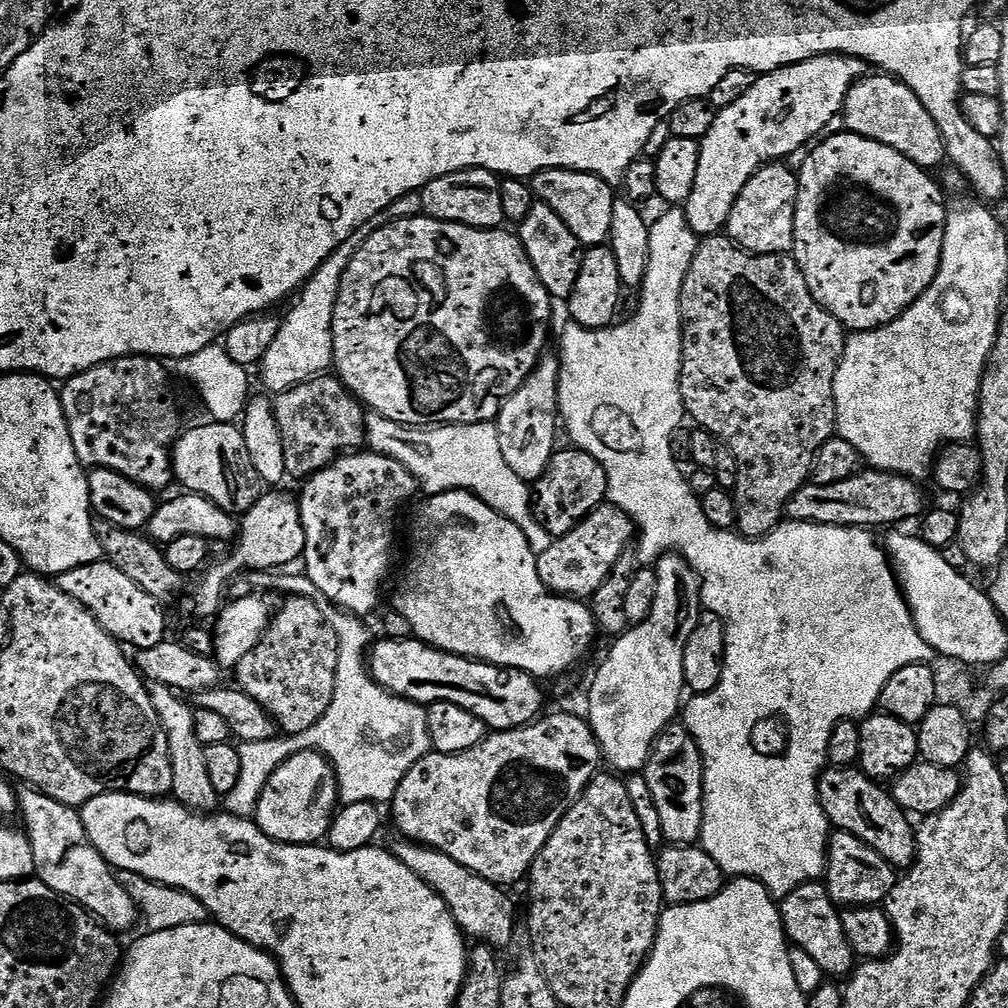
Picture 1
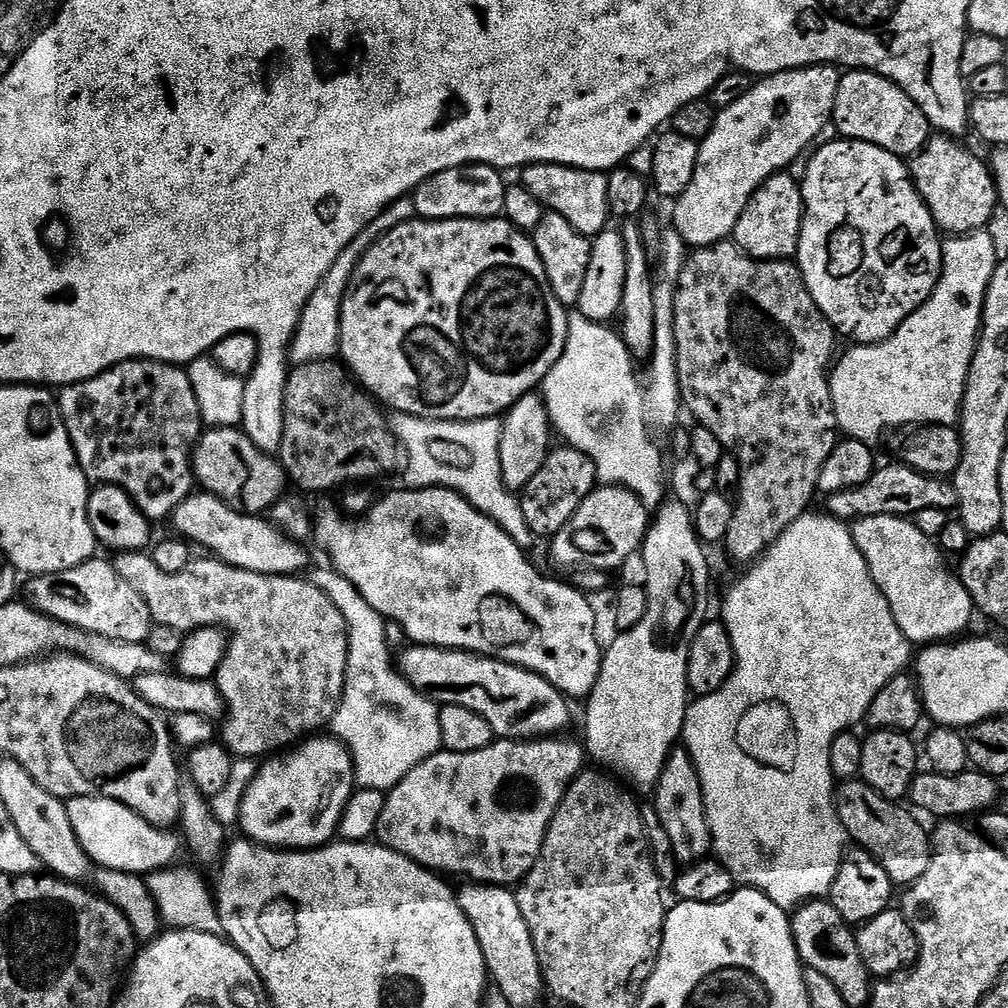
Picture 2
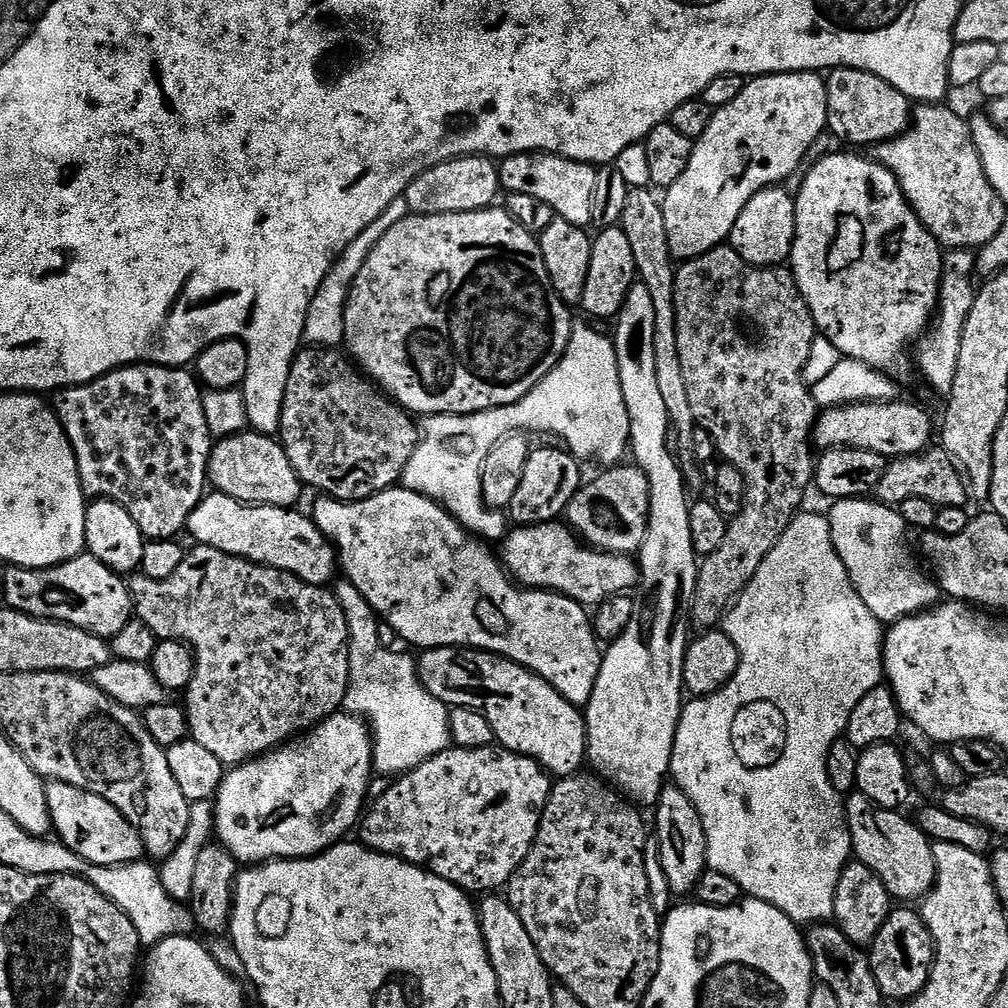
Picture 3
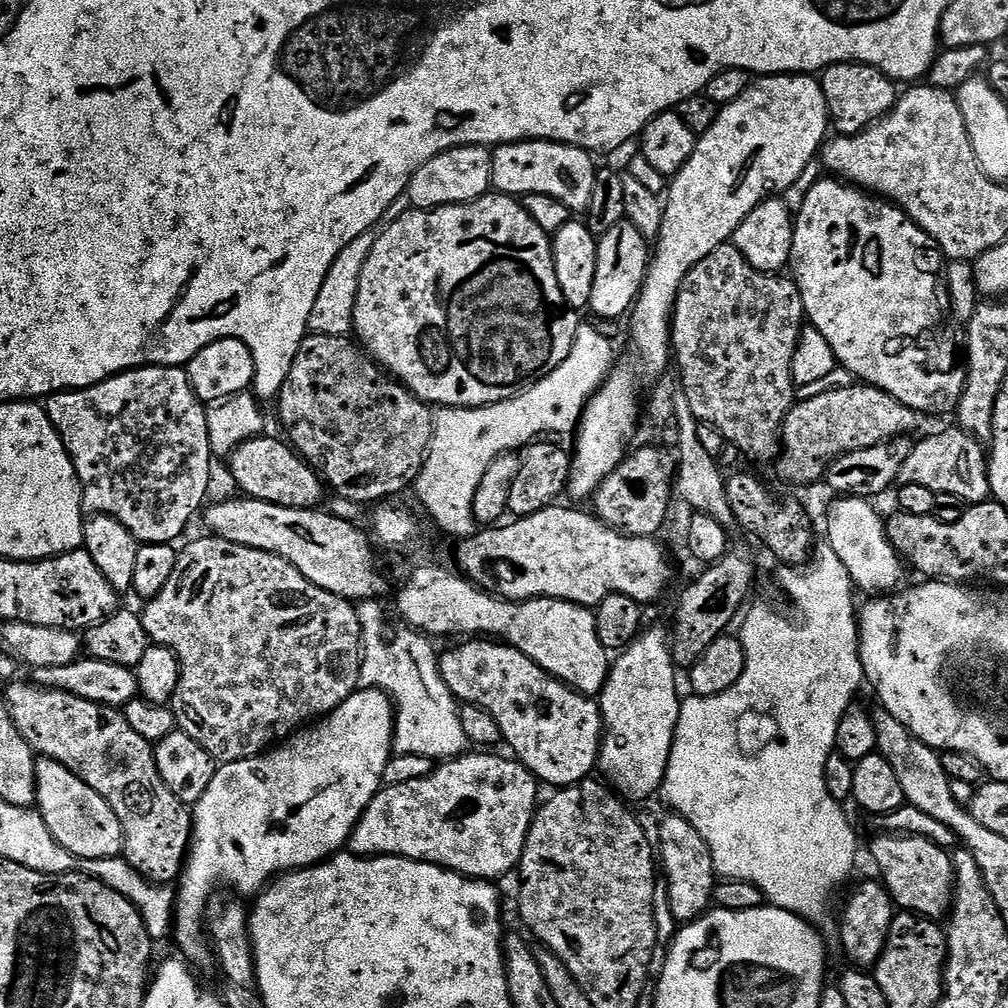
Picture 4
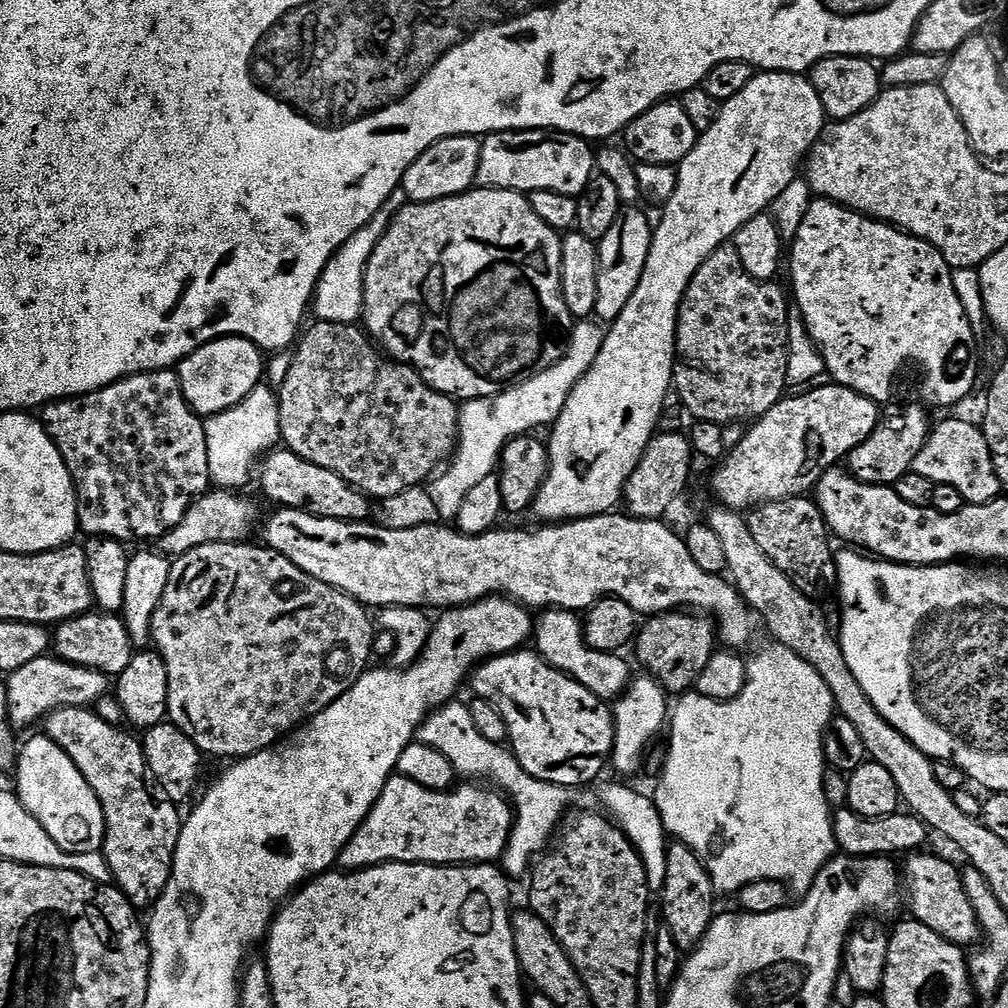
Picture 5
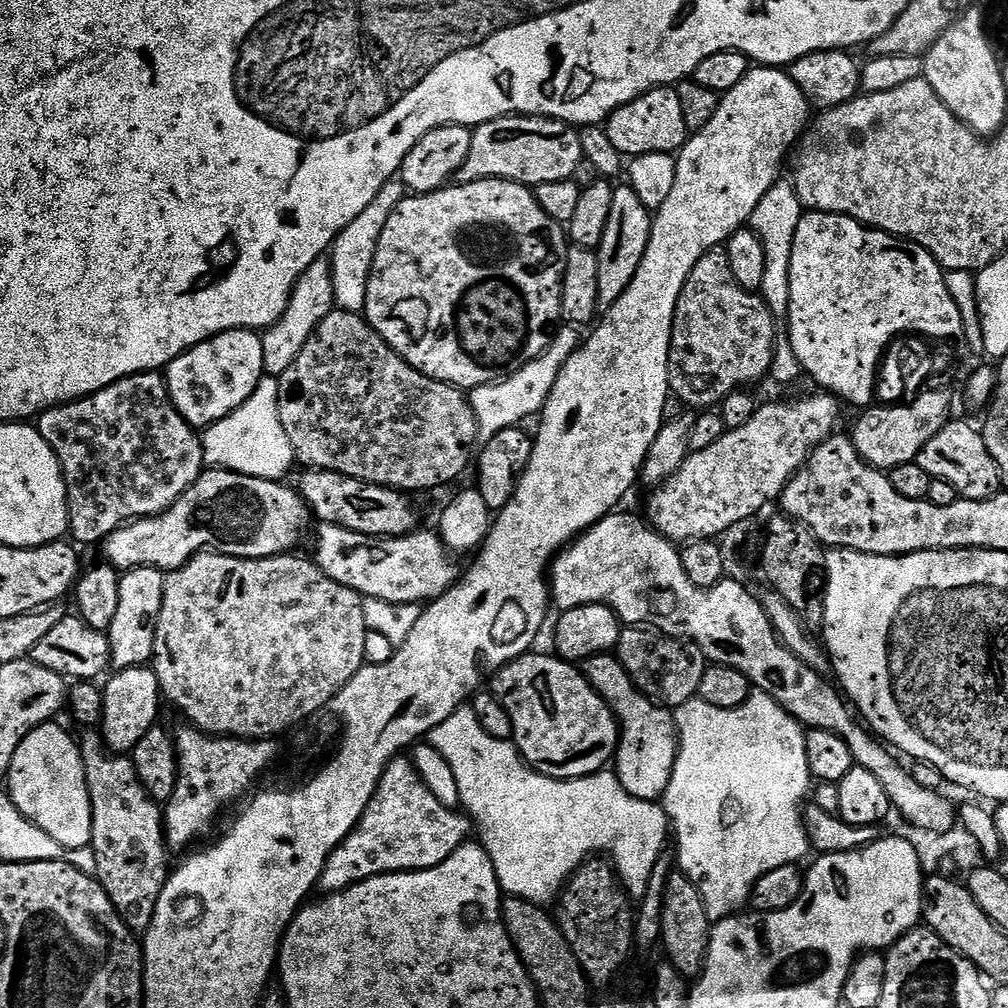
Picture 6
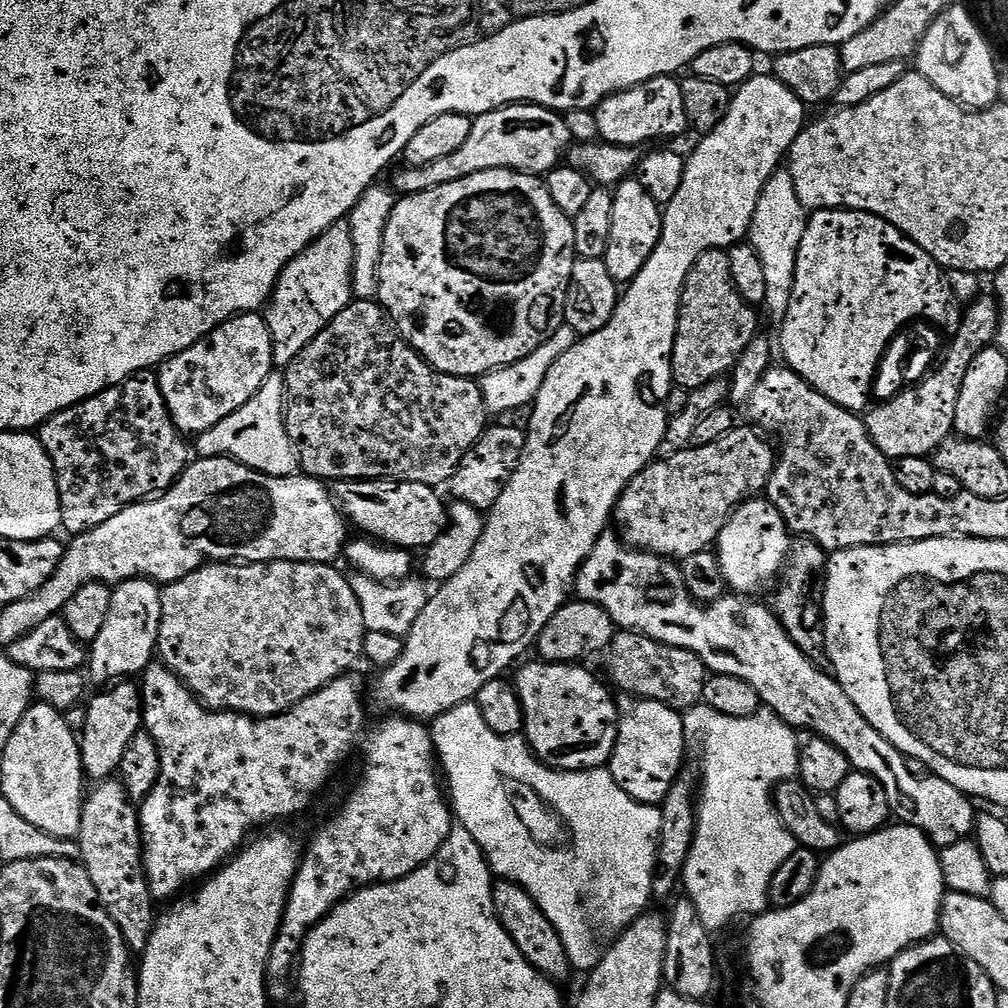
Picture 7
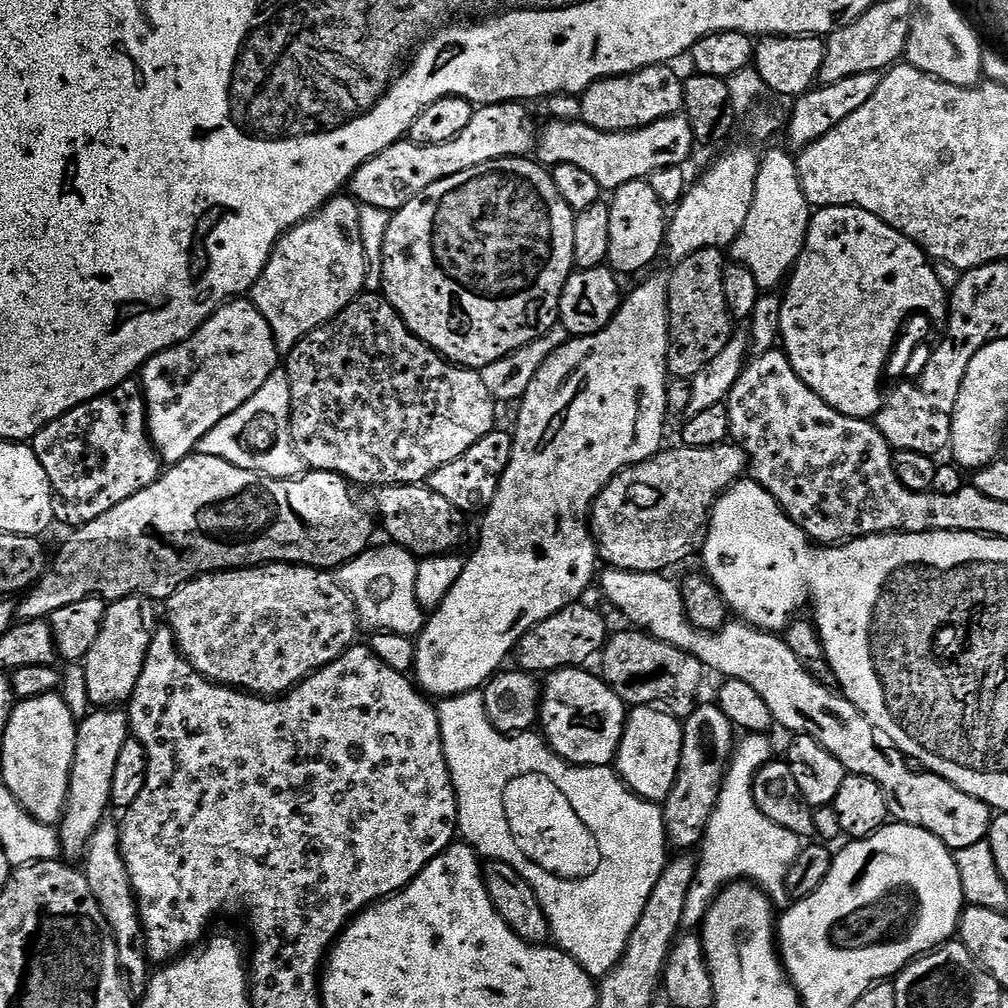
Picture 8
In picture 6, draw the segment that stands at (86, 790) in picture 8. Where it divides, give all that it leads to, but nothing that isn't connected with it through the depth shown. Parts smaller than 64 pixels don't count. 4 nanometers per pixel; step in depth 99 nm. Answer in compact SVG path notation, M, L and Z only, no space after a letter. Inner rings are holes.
M150 666L121 668L107 677L104 689L104 719L102 735L105 744L117 754L130 754L146 730L157 727L162 705L160 683L156 671ZM113 675L113 676L112 676ZM112 676L112 677L111 677ZM109 679L109 680L108 680Z

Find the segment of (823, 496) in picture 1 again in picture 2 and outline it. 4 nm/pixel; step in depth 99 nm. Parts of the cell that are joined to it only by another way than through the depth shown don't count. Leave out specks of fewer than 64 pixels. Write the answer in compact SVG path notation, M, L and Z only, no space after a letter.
M903 462L877 467L876 473L862 486L831 493L827 497L829 517L845 522L859 517L888 515L912 518L918 510L956 508L956 485L938 476L928 476L925 472L915 472Z

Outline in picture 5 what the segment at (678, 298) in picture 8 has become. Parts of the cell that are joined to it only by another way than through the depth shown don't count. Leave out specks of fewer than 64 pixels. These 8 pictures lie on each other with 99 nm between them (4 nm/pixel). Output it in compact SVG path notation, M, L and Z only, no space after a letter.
M731 242L718 245L714 254L710 254L710 258L706 258L706 262L702 262L702 266L698 266L694 278L686 286L686 294L682 298L680 313L676 319L676 367L674 369L675 395L680 395L685 410L692 415L692 418L725 426L752 422L767 414L779 400L784 399L788 388L786 362L790 358L790 343L788 344L788 304L790 308L790 296L787 291L784 293L778 285L779 283L771 280L756 280L750 274L746 274L746 266L742 266L742 258L738 258L736 248Z

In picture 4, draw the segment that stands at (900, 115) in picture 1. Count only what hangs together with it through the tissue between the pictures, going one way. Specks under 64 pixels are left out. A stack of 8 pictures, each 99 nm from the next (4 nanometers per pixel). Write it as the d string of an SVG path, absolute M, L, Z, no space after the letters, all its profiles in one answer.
M831 64L830 67L823 69L819 81L820 88L824 91L824 97L826 98L831 127L842 136L857 136L864 128L869 128L880 117L885 116L896 105L898 99L897 85L883 72L871 68L869 64Z

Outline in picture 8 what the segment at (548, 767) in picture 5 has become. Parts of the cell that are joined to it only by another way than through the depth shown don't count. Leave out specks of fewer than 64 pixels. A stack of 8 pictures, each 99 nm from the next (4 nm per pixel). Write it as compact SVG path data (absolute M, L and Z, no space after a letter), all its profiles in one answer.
M573 666L553 672L543 681L539 727L549 748L572 766L603 768L611 765L620 749L626 705L599 675L591 676L583 667Z

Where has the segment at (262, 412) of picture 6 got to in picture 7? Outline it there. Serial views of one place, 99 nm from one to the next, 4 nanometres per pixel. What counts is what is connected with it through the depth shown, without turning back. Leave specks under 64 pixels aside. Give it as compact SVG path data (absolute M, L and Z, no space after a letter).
M273 370L253 400L246 402L246 406L242 406L222 422L218 422L218 426L195 437L195 455L200 458L231 456L233 460L266 476L295 476L298 472L298 457L284 425L285 411L284 372Z

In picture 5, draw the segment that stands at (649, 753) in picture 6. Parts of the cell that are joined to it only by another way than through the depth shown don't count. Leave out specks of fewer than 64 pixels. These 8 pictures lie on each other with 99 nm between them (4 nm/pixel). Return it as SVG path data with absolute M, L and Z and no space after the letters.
M548 610L539 617L534 628L535 651L543 656L547 664L574 677L579 684L586 686L594 695L605 702L615 701L623 696L625 688L630 683L628 664L623 655L614 652L599 652L594 650L584 640L584 625L577 613L567 610Z

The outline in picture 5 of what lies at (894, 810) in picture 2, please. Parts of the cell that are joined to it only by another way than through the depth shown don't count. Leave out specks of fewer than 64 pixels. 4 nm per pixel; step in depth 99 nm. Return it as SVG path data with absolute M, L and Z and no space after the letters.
M935 854L924 855L909 855L908 865L902 868L902 884L907 899L908 896L912 899L911 915L951 944L969 946L976 939L979 941L982 936L980 924L976 921L976 911L964 889L961 869Z

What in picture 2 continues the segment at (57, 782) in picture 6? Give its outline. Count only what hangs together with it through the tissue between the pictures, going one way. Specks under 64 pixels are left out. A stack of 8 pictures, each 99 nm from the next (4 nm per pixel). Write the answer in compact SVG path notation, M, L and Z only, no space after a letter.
M76 796L67 801L67 806L70 826L74 826L74 834L78 834L78 842L93 865L119 872L147 874L171 868L177 863L180 848L182 852L181 837L175 831L155 828L122 802L101 796Z

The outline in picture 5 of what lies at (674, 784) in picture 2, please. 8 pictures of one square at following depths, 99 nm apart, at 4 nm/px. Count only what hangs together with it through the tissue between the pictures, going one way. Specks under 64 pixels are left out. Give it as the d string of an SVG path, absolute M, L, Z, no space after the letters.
M672 842L668 845L666 858L666 882L662 889L664 895L664 921L670 930L674 942L682 950L697 948L706 930L712 925L714 911L712 912L712 879L706 866L685 844Z

